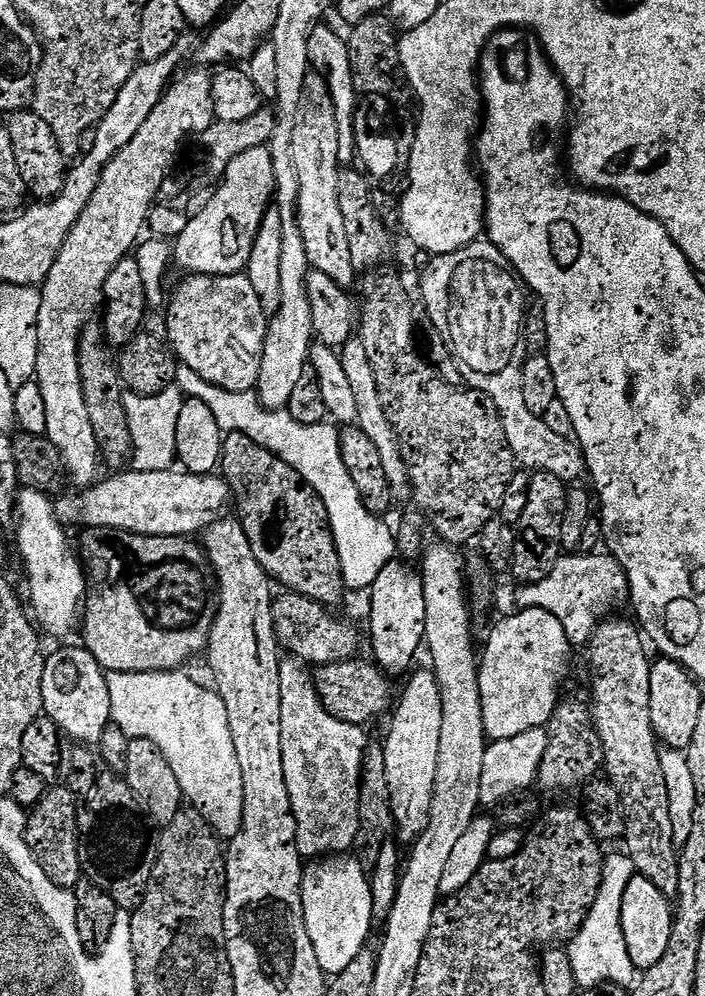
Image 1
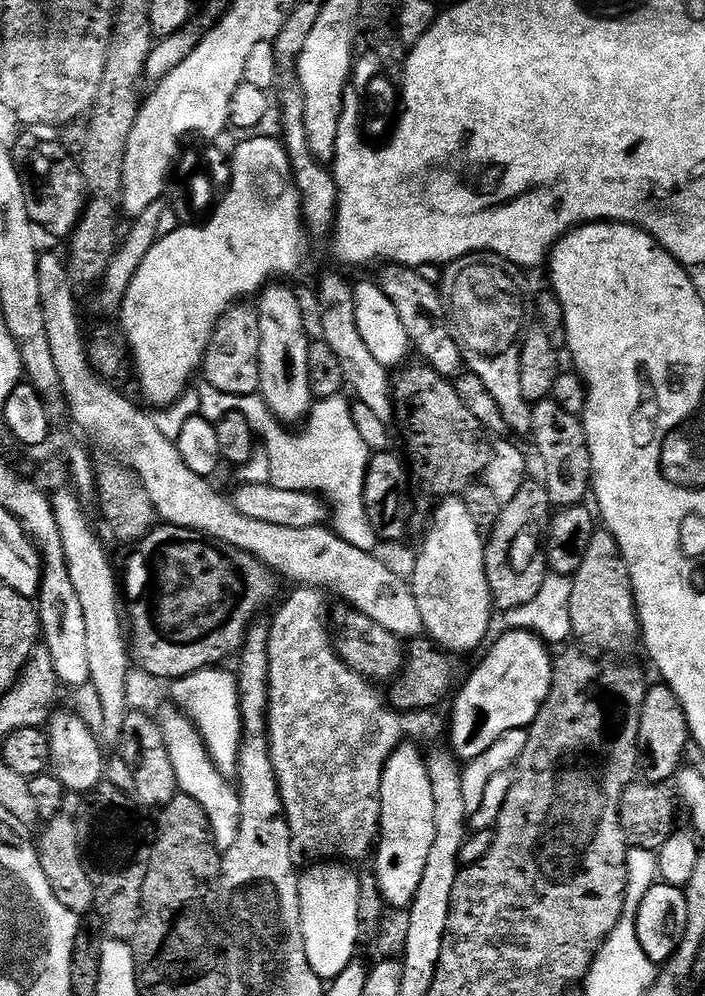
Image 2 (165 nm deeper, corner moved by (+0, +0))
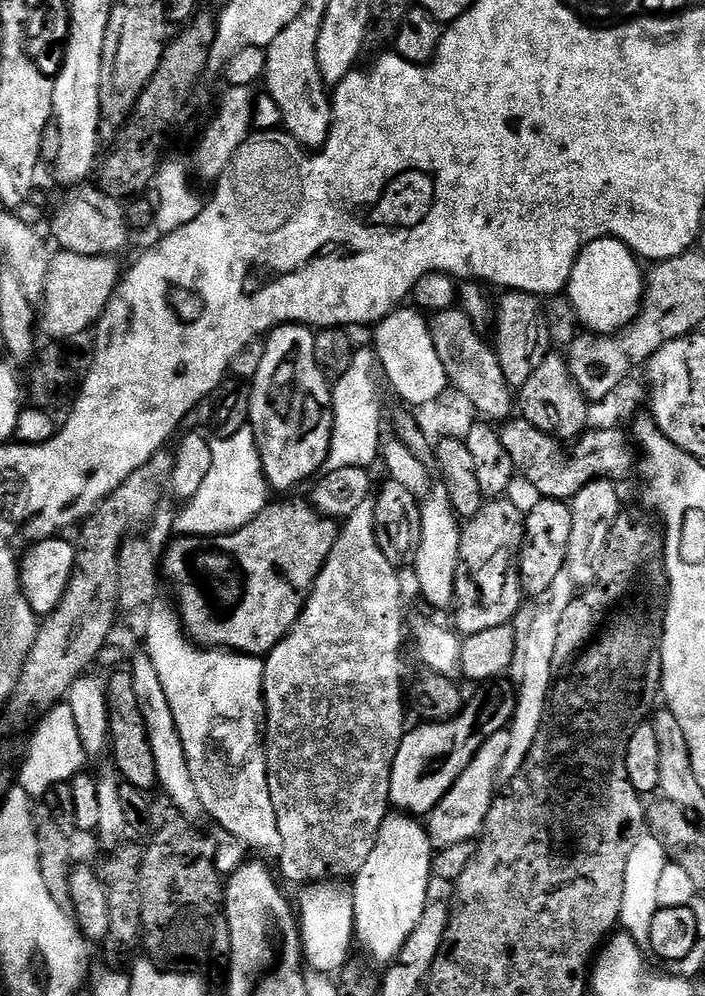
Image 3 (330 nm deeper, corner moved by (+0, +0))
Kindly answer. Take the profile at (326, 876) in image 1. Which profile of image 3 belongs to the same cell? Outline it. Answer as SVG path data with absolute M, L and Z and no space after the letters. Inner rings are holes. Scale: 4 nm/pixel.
M317 882L303 885L299 892L298 927L303 959L313 972L339 973L349 963L348 951L354 948L356 923L351 887L340 882Z

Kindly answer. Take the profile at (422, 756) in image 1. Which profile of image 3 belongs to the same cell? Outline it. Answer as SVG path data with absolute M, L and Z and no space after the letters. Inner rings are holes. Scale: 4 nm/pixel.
M389 814L378 830L374 850L366 858L366 866L354 877L351 885L354 898L354 940L364 947L364 952L373 960L373 965L387 966L406 946L406 938L424 908L430 903L428 883L433 883L432 859L434 845L428 839L428 829L419 819L408 814Z

